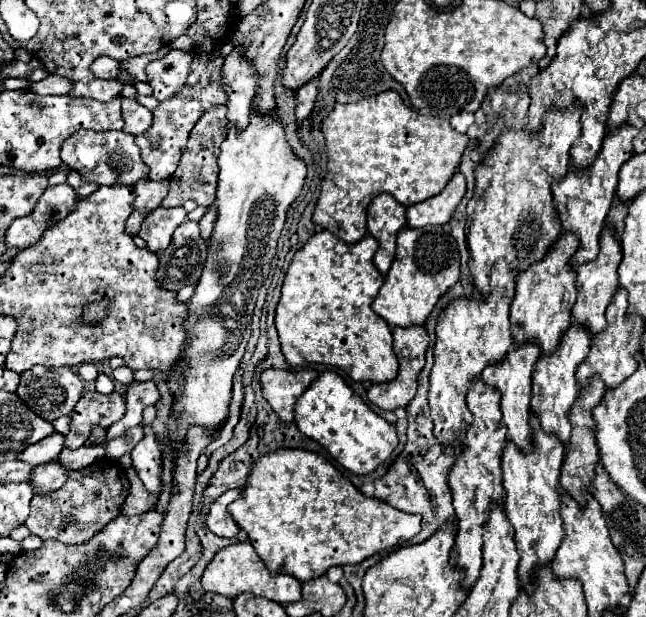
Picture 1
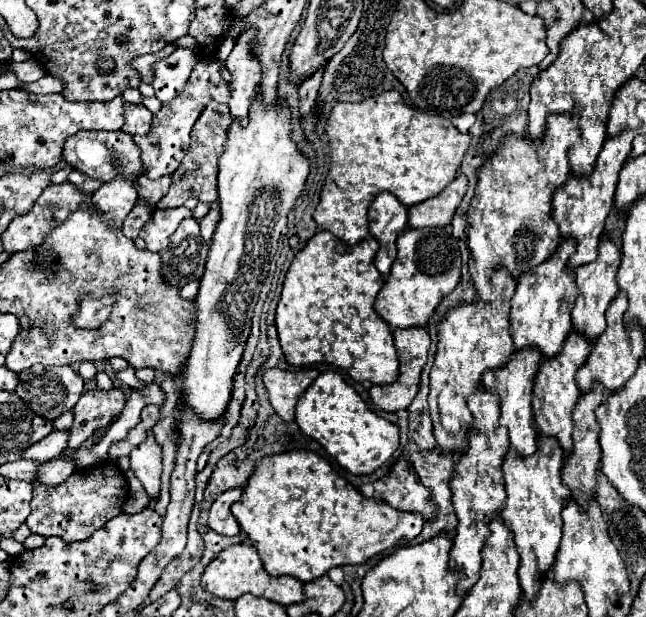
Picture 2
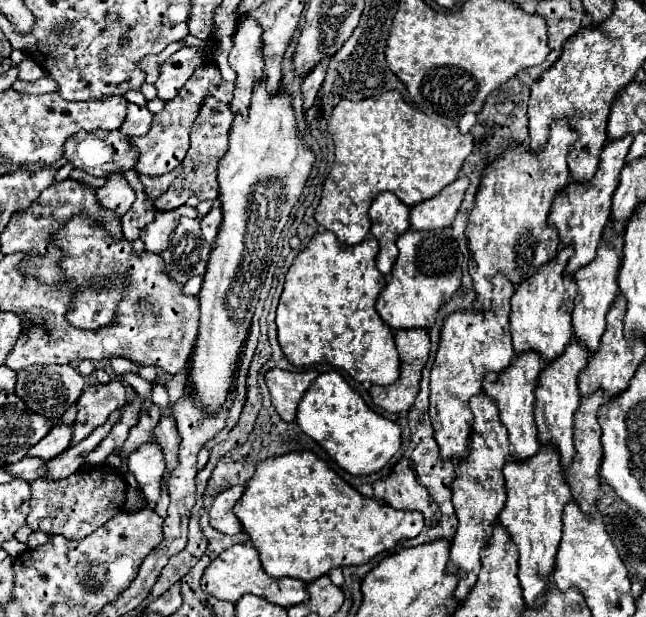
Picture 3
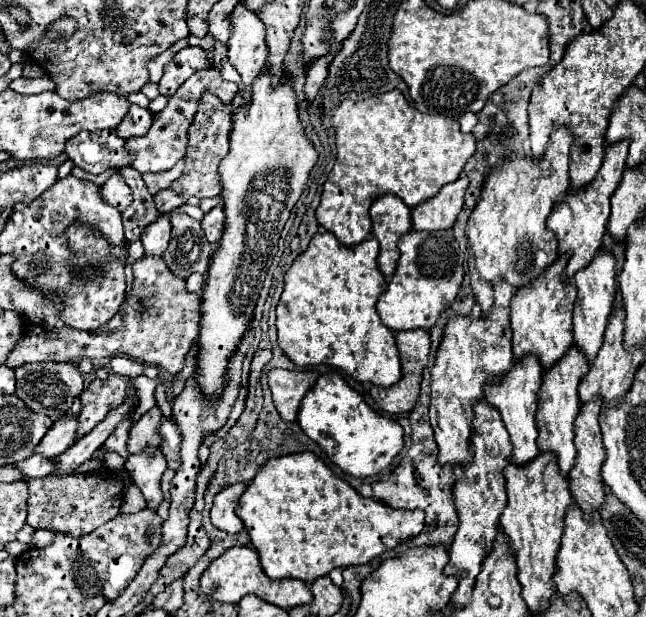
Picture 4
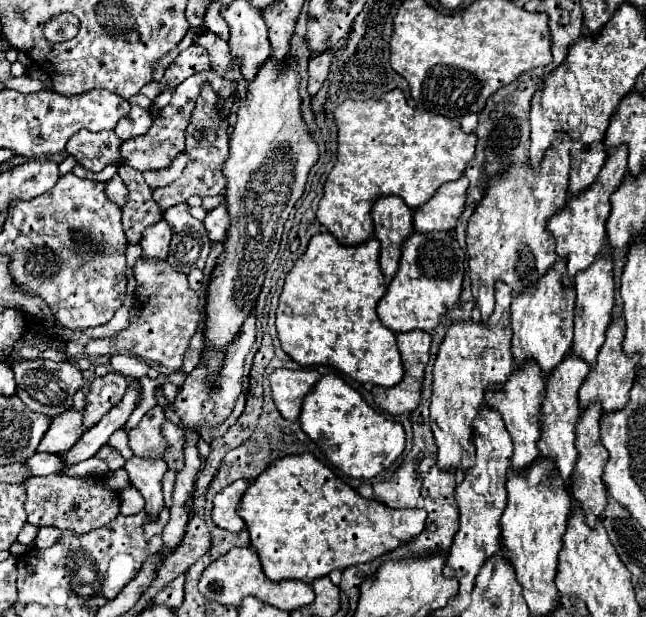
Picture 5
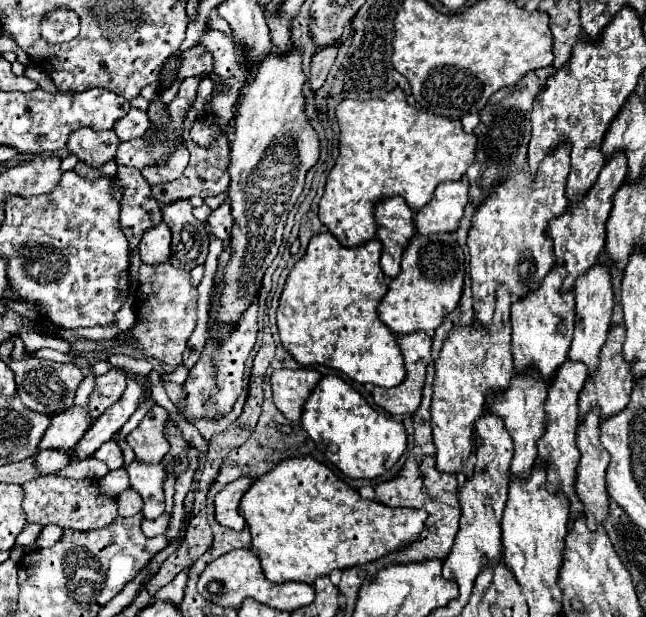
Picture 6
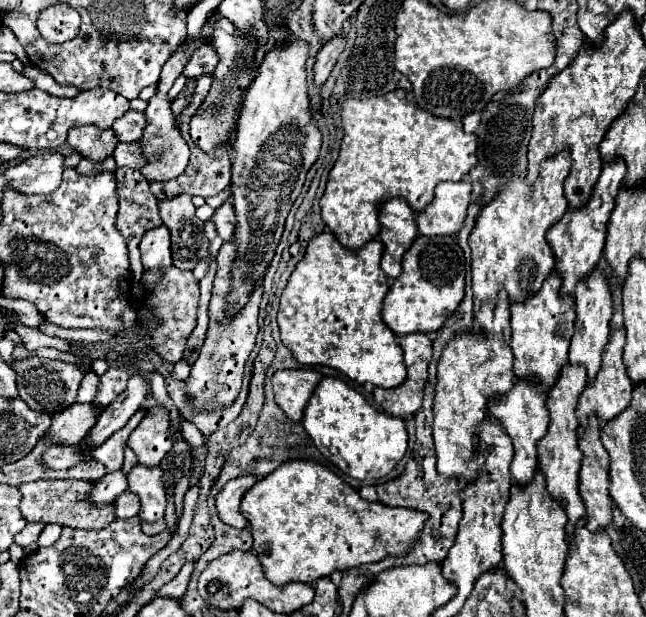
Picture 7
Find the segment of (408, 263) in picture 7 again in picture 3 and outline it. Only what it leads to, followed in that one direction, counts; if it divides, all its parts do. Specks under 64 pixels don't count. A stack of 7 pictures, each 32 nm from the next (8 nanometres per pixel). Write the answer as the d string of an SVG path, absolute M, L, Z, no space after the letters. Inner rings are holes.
M408 230L398 238L400 256L392 270L392 280L380 292L376 310L392 330L430 328L438 310L448 302L462 280L462 252L452 238L452 230Z

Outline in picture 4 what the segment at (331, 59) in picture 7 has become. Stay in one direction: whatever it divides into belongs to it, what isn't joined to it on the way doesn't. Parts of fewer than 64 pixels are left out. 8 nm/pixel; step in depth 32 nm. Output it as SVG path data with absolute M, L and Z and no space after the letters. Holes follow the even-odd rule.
M320 56L314 60L314 64L308 66L308 78L306 78L306 86L304 86L308 102L314 100L316 92L324 84L324 80L328 76L328 66L330 66L330 56Z

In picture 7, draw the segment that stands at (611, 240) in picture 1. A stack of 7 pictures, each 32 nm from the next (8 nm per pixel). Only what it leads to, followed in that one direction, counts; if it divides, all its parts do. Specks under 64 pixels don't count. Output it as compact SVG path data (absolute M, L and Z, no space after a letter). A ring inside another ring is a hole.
M594 270L582 284L576 286L576 332L570 344L570 364L584 366L588 372L588 382L596 378L602 364L602 352L610 338L610 318L612 318L612 294L608 282L600 270Z

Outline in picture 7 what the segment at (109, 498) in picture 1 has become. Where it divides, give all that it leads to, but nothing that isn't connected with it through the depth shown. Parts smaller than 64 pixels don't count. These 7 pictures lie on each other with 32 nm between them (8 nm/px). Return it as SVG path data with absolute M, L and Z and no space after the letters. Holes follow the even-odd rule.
M36 480L30 484L20 484L20 512L28 522L44 522L44 524L60 524L72 528L104 528L114 520L114 506L94 508L86 502L86 494L92 488L92 482L84 480Z

